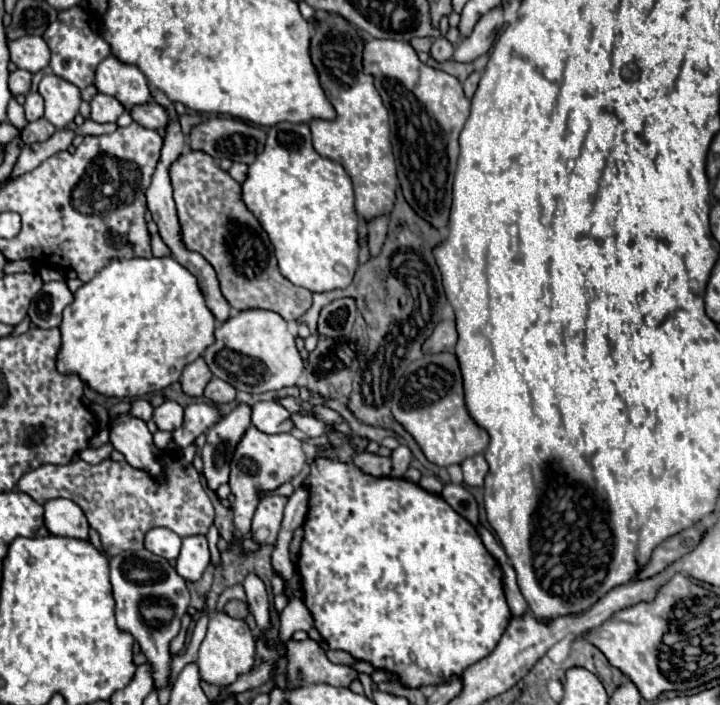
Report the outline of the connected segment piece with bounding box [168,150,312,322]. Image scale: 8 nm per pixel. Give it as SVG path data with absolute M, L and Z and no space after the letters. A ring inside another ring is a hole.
M202 150L180 154L168 174L182 224L182 240L214 266L222 294L230 306L236 312L252 308L272 310L286 322L302 318L312 304L312 292L290 284L290 280L280 274L268 234L242 202L242 186Z

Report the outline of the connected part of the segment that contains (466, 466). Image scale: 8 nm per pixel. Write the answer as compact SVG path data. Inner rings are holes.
M476 454L462 462L462 470L464 470L464 482L468 486L482 486L484 476L488 474L488 462L484 460L484 454Z

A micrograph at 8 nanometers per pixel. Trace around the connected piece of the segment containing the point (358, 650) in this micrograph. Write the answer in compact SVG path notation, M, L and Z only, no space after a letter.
M314 460L310 464L310 474L306 476L304 482L310 484L310 516L304 522L304 540L302 540L296 570L300 572L304 602L314 616L316 630L322 634L322 638L328 642L330 648L346 650L358 660L364 660L364 662L374 664L376 668L388 670L404 686L410 686L410 688L442 684L448 676L460 674L464 668L482 660L482 656L488 656L496 648L498 640L502 638L510 622L510 608L506 604L504 590L502 590L502 568L484 548L474 526L466 518L462 518L458 512L454 512L454 508L450 508L450 504L446 504L442 496L430 494L418 484L402 480L402 478L372 478L360 472L352 462L334 464L334 460Z

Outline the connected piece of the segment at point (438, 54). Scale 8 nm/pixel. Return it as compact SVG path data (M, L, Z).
M442 36L442 38L436 38L434 44L432 44L432 58L438 60L438 62L444 62L444 60L450 60L452 58L452 52L454 52L454 46Z

